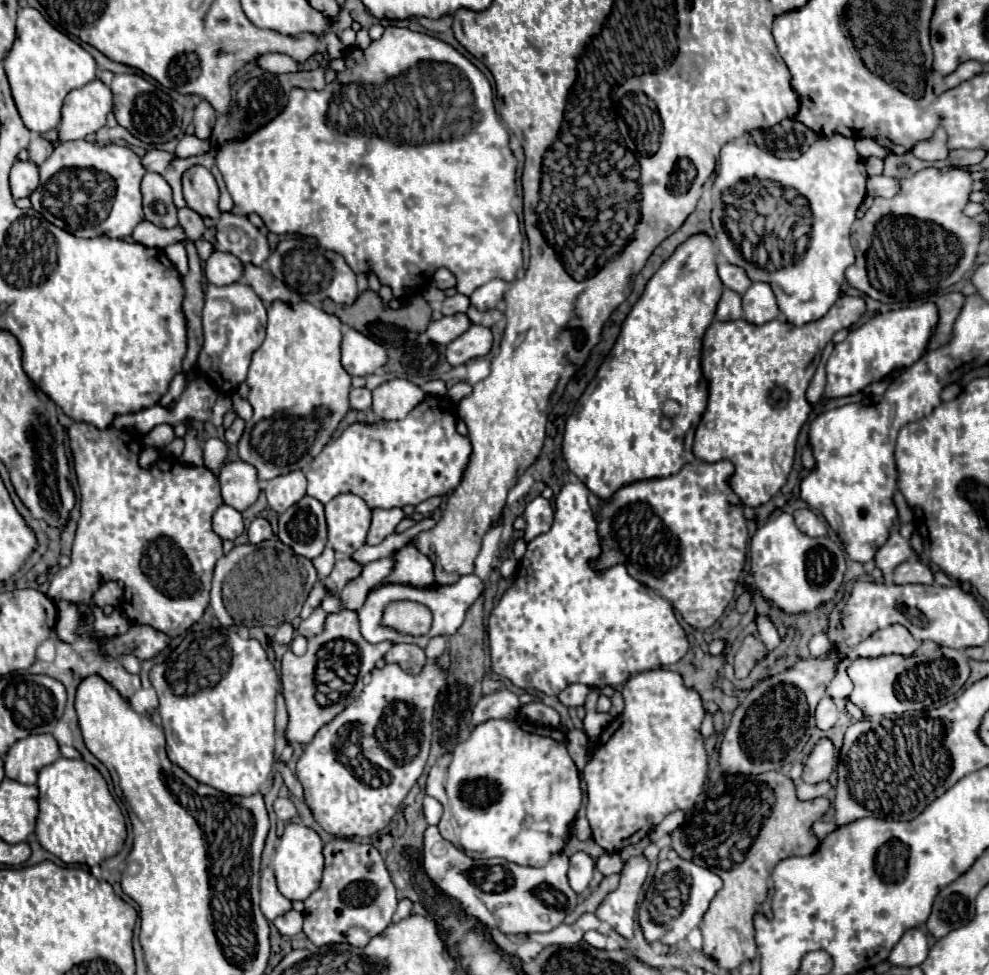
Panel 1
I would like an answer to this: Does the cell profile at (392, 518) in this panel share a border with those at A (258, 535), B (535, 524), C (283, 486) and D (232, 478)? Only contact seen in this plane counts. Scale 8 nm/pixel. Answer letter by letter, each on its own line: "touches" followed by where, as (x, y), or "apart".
A: apart
B: apart
C: apart
D: apart

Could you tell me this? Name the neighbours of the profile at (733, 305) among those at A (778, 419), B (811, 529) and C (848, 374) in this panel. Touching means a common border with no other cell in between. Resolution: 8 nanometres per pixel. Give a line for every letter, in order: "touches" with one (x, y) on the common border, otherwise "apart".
A: touches (729, 320)
B: apart
C: apart

